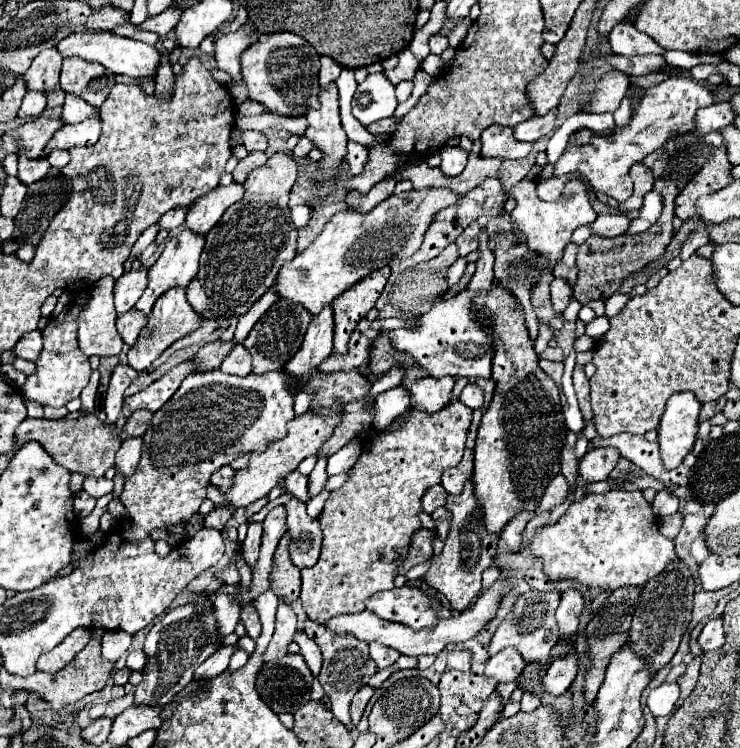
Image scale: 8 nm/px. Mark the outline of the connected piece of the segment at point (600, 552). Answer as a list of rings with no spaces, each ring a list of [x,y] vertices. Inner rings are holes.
[[[610,490],[608,494],[588,494],[584,500],[572,502],[554,526],[536,532],[530,552],[544,560],[544,574],[552,582],[570,578],[602,590],[628,584],[642,586],[660,574],[668,562],[676,560],[674,542],[658,532],[658,518],[640,490]]]

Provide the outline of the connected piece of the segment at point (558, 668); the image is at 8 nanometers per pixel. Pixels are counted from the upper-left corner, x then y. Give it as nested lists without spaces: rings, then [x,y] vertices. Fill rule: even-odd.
[[[570,650],[564,658],[554,660],[544,676],[544,690],[554,696],[566,692],[578,674],[578,666],[580,662],[576,650]]]

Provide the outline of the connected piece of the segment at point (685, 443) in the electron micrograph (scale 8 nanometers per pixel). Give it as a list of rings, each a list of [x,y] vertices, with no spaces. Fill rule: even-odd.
[[[678,392],[666,402],[666,412],[658,426],[660,456],[666,470],[676,468],[692,450],[698,434],[698,414],[702,404],[692,392]]]

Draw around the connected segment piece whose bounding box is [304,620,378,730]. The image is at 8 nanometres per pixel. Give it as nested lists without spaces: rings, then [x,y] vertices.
[[[308,620],[304,624],[304,632],[308,634],[308,638],[312,638],[320,650],[322,650],[322,656],[324,656],[324,662],[322,662],[322,670],[318,674],[318,680],[326,692],[326,696],[330,698],[330,708],[332,708],[332,714],[348,728],[348,730],[354,730],[352,728],[352,722],[350,722],[350,702],[352,702],[352,696],[368,684],[370,676],[376,674],[376,664],[374,660],[370,658],[368,654],[368,644],[364,644],[362,640],[354,640],[352,636],[338,636],[334,632],[330,632],[326,626],[318,624],[318,622],[312,622]]]

